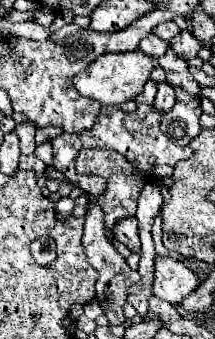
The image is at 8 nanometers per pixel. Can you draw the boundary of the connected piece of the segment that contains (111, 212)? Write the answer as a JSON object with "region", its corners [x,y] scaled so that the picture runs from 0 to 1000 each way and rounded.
{"region":[[[386,437],[353,469],[353,504],[372,516],[391,519],[470,519],[498,528],[498,560],[442,584],[451,602],[479,614],[488,625],[488,667],[498,667],[498,696],[526,702],[516,690],[516,673],[544,649],[563,643],[591,643],[591,637],[628,637],[628,619],[637,619],[637,584],[647,584],[647,566],[665,560],[674,537],[665,537],[665,519],[656,507],[637,507],[581,460],[563,460],[553,448],[526,448],[526,442],[470,442],[470,437]]]}

